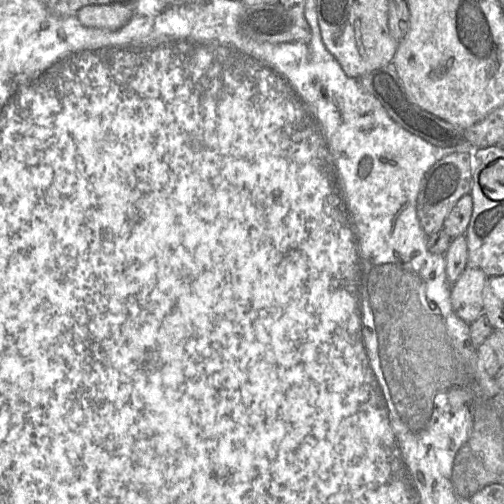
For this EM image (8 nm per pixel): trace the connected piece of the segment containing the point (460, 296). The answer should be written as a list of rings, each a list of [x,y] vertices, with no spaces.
[[[467,266],[452,284],[451,303],[455,314],[468,324],[483,313],[482,293],[487,275],[478,268]]]

